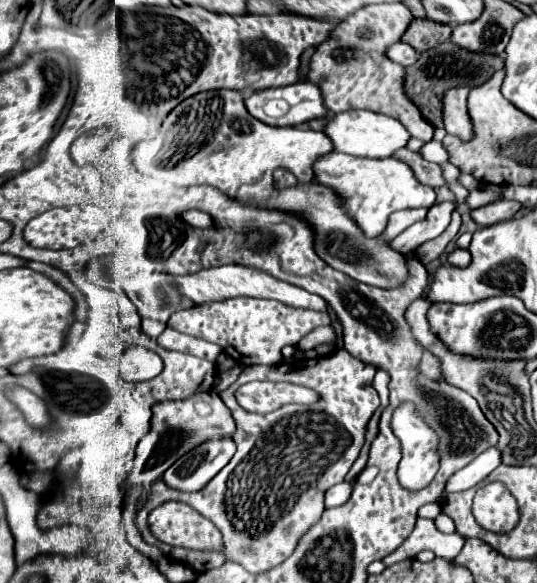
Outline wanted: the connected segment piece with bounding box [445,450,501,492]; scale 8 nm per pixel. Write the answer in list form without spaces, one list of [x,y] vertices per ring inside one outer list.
[[[487,450],[483,454],[479,454],[469,466],[461,468],[459,472],[455,472],[449,482],[447,482],[447,492],[463,492],[473,488],[475,484],[479,484],[481,480],[485,480],[489,476],[489,472],[493,472],[501,462],[501,454],[499,450]]]

